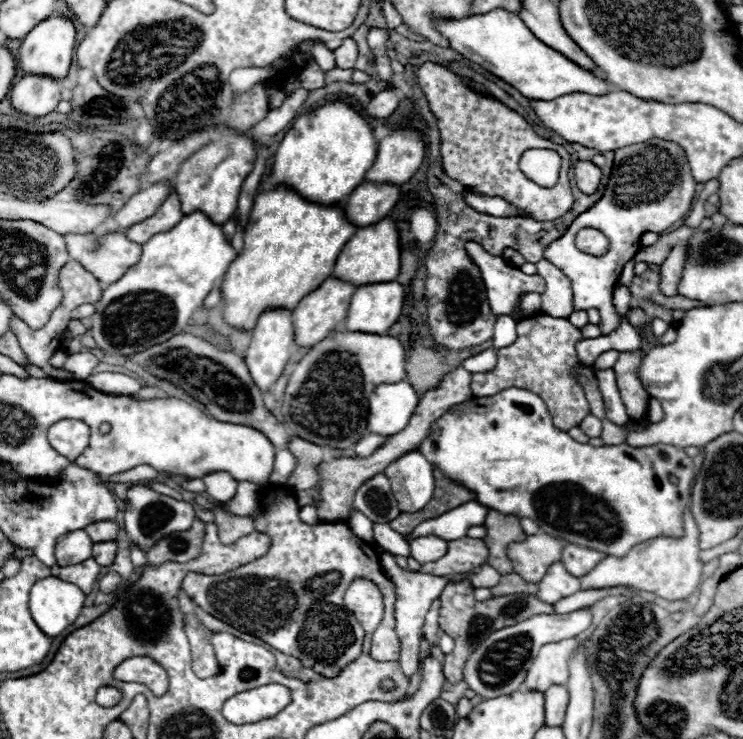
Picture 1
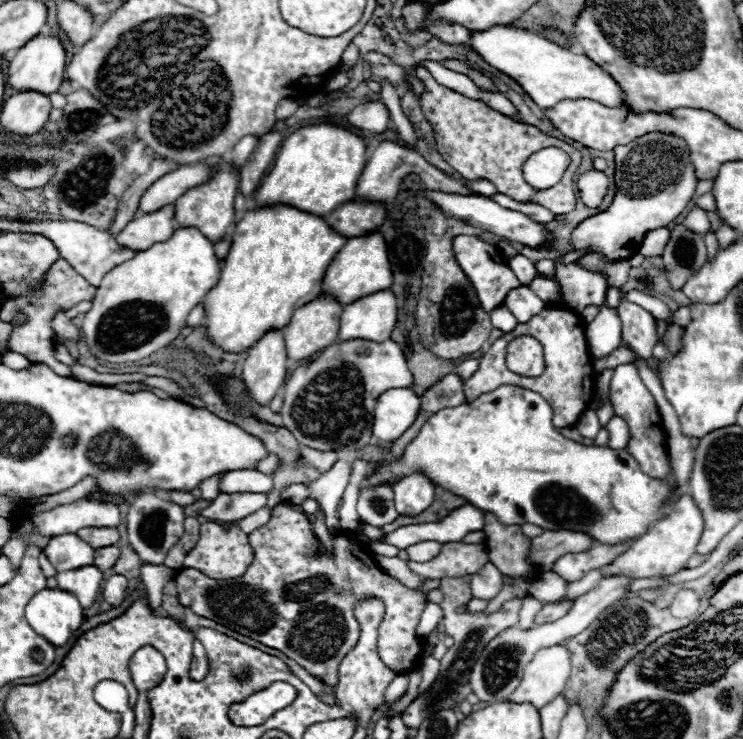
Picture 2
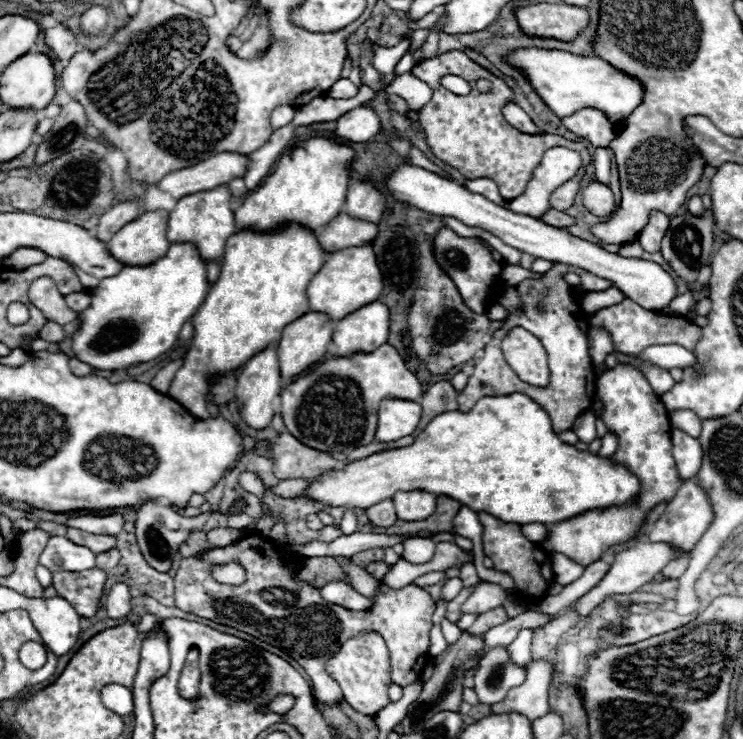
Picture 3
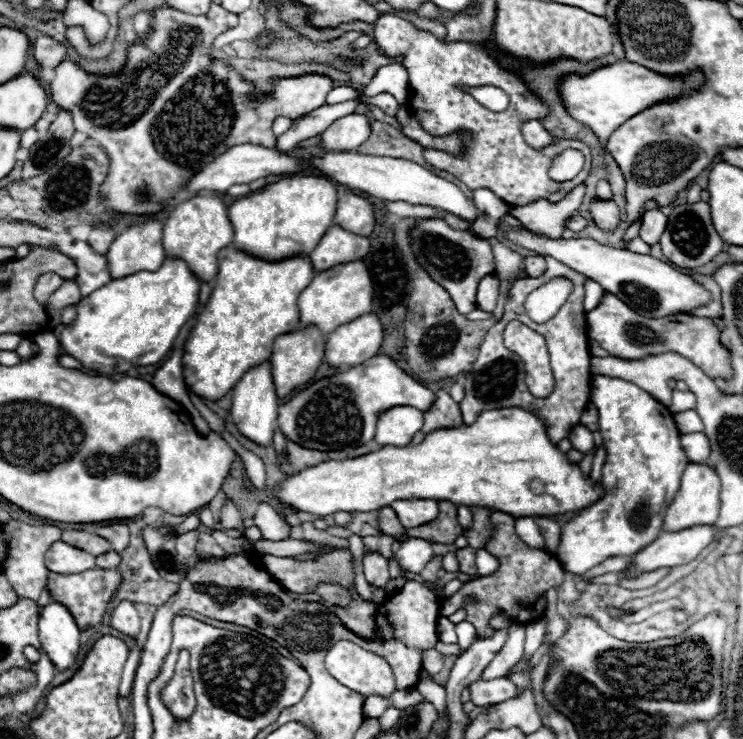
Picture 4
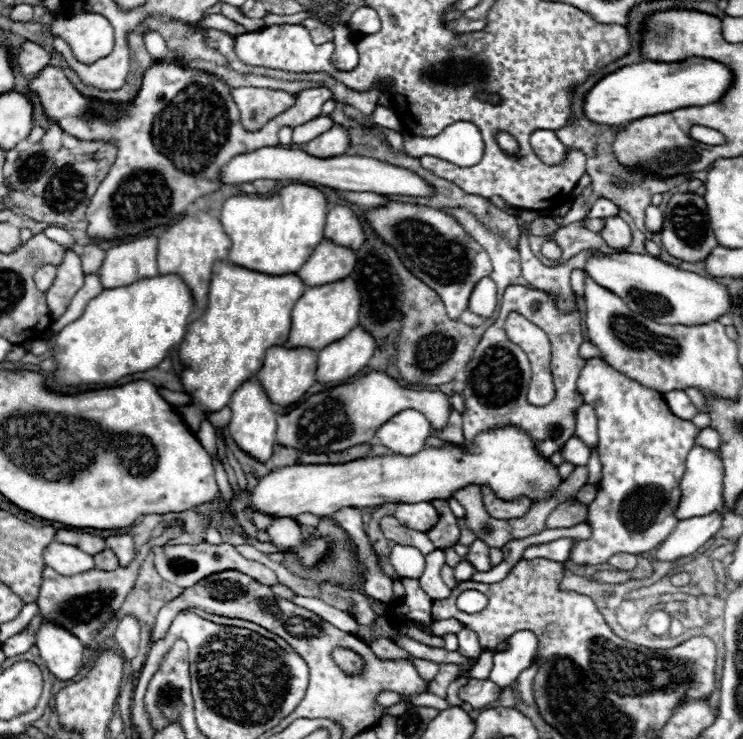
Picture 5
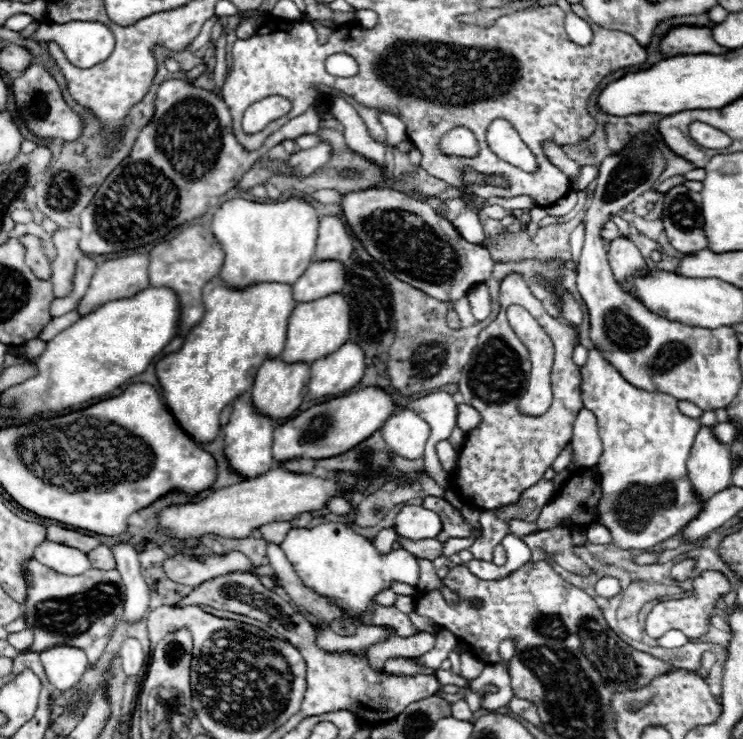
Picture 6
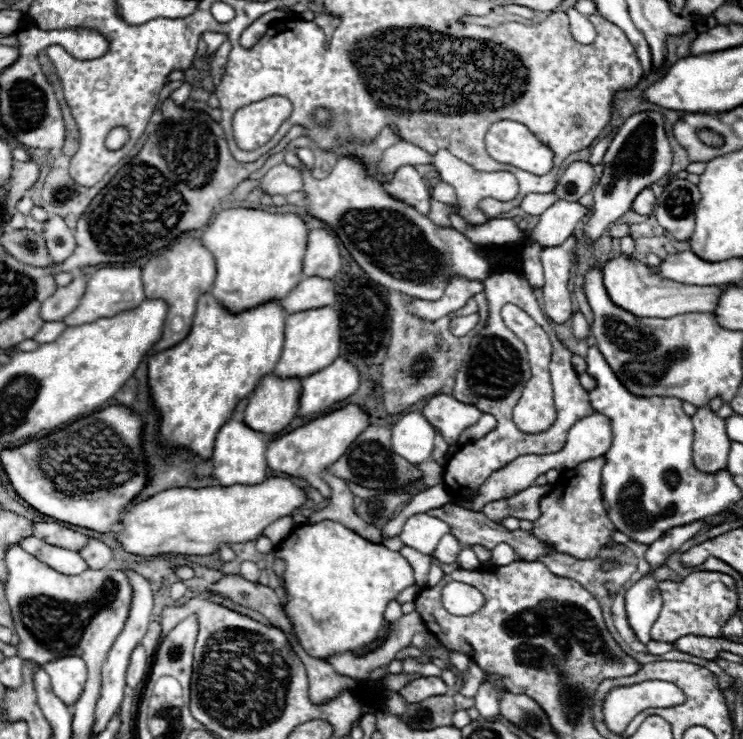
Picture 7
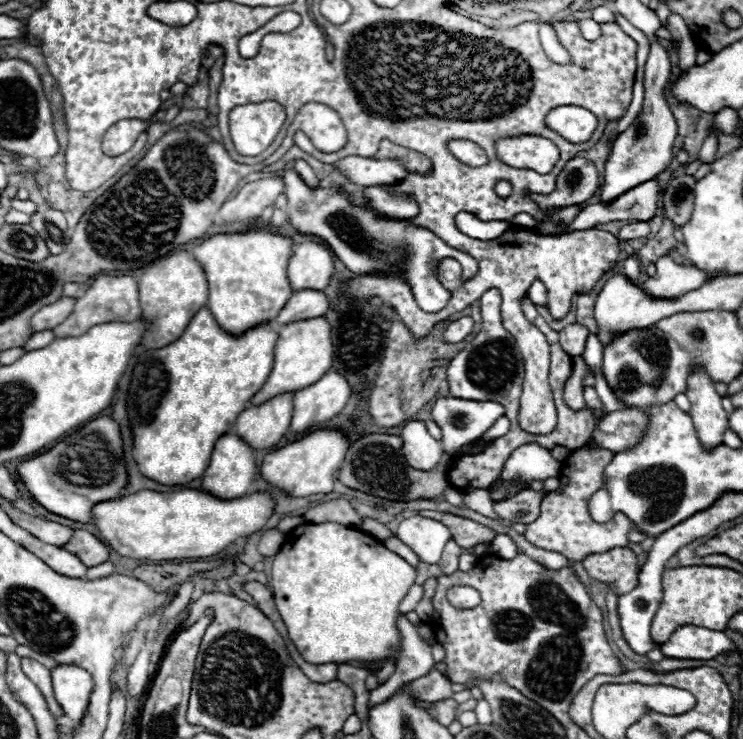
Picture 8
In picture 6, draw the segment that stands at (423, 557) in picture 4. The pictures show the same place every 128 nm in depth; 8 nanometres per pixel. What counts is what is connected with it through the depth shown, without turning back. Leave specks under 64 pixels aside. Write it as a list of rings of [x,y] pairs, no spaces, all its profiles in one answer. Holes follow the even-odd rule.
[[[340,522],[318,524],[310,530],[292,528],[280,548],[294,566],[304,586],[332,600],[336,606],[354,612],[360,618],[364,618],[364,614],[374,604],[374,596],[382,590],[388,590],[392,582],[414,584],[420,576],[420,568],[414,554],[406,552],[404,548],[380,554],[372,542],[368,542]]]

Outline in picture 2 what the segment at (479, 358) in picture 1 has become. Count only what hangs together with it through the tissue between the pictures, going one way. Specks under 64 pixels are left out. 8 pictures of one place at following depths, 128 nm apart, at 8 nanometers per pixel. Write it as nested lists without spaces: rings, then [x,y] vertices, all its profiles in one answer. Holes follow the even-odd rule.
[[[466,360],[462,362],[458,368],[456,368],[456,374],[462,378],[462,380],[468,380],[478,368],[478,360]]]

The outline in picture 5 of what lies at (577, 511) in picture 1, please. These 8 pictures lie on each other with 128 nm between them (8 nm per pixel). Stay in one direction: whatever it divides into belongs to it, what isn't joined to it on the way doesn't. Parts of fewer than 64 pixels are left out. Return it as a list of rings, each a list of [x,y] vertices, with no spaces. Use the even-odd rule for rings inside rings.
[[[506,426],[492,430],[490,434],[476,436],[474,448],[464,452],[462,446],[450,444],[448,448],[424,448],[416,456],[370,456],[348,464],[296,464],[268,472],[248,492],[250,506],[260,514],[274,518],[296,518],[310,512],[318,518],[332,516],[344,506],[366,508],[382,506],[388,502],[430,502],[448,500],[466,484],[488,484],[502,500],[514,500],[528,496],[532,502],[540,502],[550,496],[558,486],[558,468],[540,458],[532,440],[518,428]]]

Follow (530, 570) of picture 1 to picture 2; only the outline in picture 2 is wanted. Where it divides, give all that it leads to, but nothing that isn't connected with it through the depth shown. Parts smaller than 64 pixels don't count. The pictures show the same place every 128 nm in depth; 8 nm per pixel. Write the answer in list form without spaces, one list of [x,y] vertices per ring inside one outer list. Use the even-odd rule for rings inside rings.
[[[546,530],[542,536],[532,538],[530,560],[542,570],[550,566],[564,554],[586,552],[594,546],[594,538],[578,530]]]

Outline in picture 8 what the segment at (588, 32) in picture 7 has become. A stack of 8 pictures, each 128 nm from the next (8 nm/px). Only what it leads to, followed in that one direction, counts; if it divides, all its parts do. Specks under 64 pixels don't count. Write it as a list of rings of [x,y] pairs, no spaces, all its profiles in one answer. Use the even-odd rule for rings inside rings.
[[[584,19],[577,21],[580,24],[580,30],[584,34],[584,38],[588,38],[590,41],[594,41],[601,36],[601,28],[598,23],[593,19]]]

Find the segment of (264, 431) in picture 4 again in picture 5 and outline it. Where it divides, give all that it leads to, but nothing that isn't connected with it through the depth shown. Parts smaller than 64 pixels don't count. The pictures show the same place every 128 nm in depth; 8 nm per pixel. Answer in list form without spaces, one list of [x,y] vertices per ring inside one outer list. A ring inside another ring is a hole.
[[[252,378],[248,382],[244,382],[230,400],[230,410],[232,410],[232,420],[228,426],[228,434],[230,438],[240,446],[240,450],[244,450],[246,454],[250,454],[252,458],[256,458],[258,462],[268,462],[272,458],[272,450],[276,444],[276,406],[268,400],[268,396],[264,394],[258,378]]]

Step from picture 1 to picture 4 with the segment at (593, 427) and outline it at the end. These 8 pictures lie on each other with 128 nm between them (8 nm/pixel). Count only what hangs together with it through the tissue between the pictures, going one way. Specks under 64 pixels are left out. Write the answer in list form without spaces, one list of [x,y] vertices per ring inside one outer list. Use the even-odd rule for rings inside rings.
[[[576,424],[568,436],[568,440],[572,442],[572,448],[580,450],[582,454],[590,452],[594,448],[594,440],[592,440],[592,432],[588,428],[584,428],[582,424]]]

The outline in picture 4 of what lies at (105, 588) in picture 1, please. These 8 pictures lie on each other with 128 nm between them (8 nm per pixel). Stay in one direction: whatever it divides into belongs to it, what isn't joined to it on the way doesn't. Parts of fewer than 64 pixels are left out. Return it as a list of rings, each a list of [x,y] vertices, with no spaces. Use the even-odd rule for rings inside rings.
[[[124,600],[112,610],[112,626],[120,634],[124,634],[126,640],[136,640],[136,636],[140,632],[140,618],[138,618],[138,612],[132,602]]]

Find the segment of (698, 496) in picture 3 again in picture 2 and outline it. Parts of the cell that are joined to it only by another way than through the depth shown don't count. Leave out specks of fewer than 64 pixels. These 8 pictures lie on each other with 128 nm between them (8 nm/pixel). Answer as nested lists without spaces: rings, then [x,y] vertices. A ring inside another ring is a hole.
[[[682,494],[678,502],[668,510],[668,514],[648,530],[648,534],[634,540],[628,552],[624,552],[620,558],[616,558],[612,564],[604,568],[604,574],[626,574],[634,578],[648,578],[648,576],[668,576],[676,574],[684,568],[690,556],[696,554],[696,544],[700,540],[700,534],[704,530],[704,518],[700,514],[700,508],[696,506],[694,498],[690,494]]]

